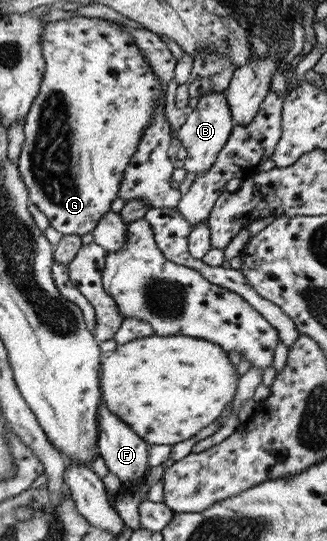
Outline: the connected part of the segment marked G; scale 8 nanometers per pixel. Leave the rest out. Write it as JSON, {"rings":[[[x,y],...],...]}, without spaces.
{"rings":[[[76,16],[57,20],[54,23],[47,22],[45,27],[41,29],[39,44],[41,44],[41,58],[44,62],[43,77],[39,83],[37,96],[33,99],[23,120],[24,140],[16,162],[18,175],[26,186],[29,202],[33,203],[47,217],[49,224],[57,232],[62,235],[83,236],[95,228],[97,221],[103,214],[110,211],[110,204],[118,197],[123,170],[133,156],[134,150],[137,149],[137,143],[141,141],[145,127],[150,125],[150,114],[152,114],[154,106],[158,104],[158,100],[162,100],[162,88],[160,87],[160,80],[151,72],[149,64],[143,60],[141,51],[133,44],[131,36],[125,30],[121,30],[117,24],[113,24],[107,19]]]}

